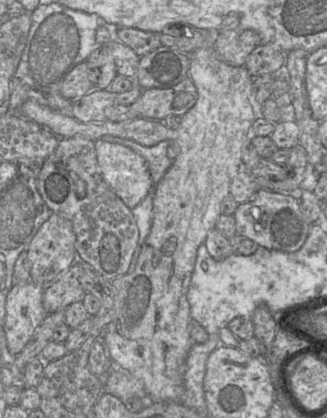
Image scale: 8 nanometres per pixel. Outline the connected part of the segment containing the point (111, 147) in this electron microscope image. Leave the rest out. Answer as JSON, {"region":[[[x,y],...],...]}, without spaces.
{"region":[[[101,139],[95,141],[95,152],[104,181],[129,209],[136,207],[152,187],[145,159],[126,146]]]}

